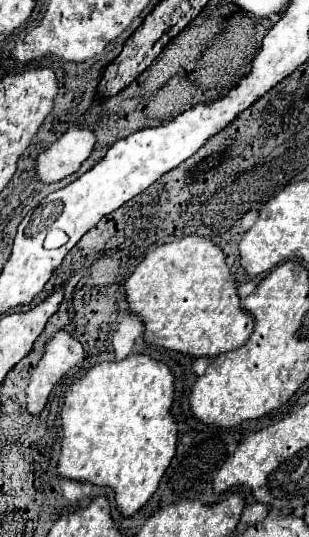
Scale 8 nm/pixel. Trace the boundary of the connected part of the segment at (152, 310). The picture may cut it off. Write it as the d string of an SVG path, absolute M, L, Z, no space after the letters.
M187 235L177 241L159 245L155 251L147 253L147 257L135 267L123 287L129 311L137 315L145 325L143 339L149 345L159 345L191 357L213 359L221 353L241 347L253 331L253 319L241 309L235 281L231 279L231 271L225 265L225 253L205 237Z

